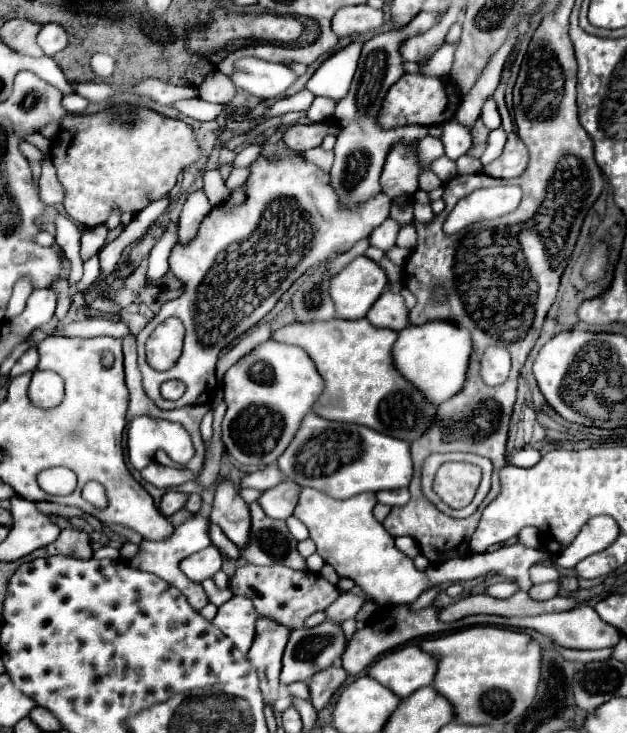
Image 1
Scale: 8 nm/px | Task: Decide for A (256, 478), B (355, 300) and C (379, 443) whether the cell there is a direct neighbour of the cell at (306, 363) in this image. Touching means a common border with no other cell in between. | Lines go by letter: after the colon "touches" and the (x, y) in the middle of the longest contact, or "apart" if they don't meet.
A: touches (266, 465)
B: apart
C: touches (294, 436)

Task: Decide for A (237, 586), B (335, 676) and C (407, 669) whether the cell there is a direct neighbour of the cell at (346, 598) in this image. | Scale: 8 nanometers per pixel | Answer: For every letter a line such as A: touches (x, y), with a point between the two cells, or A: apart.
A: touches (333, 601)
B: apart
C: apart

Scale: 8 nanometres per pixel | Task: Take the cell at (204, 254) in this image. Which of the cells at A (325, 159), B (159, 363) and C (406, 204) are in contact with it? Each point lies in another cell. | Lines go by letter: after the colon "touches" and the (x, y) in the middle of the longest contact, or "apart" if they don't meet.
A: touches (314, 164)
B: touches (182, 348)
C: touches (390, 207)

